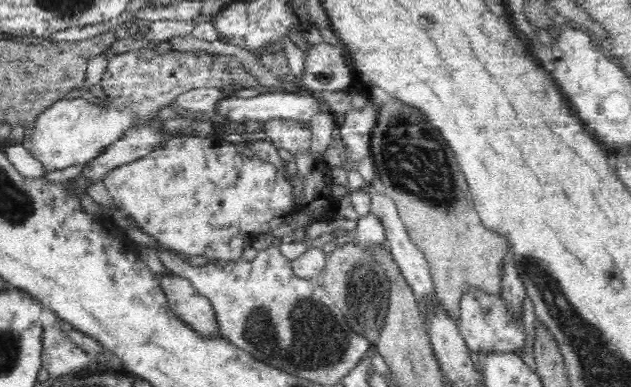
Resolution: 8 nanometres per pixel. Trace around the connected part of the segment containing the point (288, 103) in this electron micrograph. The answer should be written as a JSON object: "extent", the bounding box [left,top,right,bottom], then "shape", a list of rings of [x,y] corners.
{"extent":[216,93,325,123],"shape":[[[228,93],[218,104],[216,112],[238,123],[248,123],[248,120],[263,122],[272,117],[307,123],[316,114],[323,113],[325,109],[323,102],[320,98],[316,98],[314,93],[265,93],[254,98],[238,98]]]}

